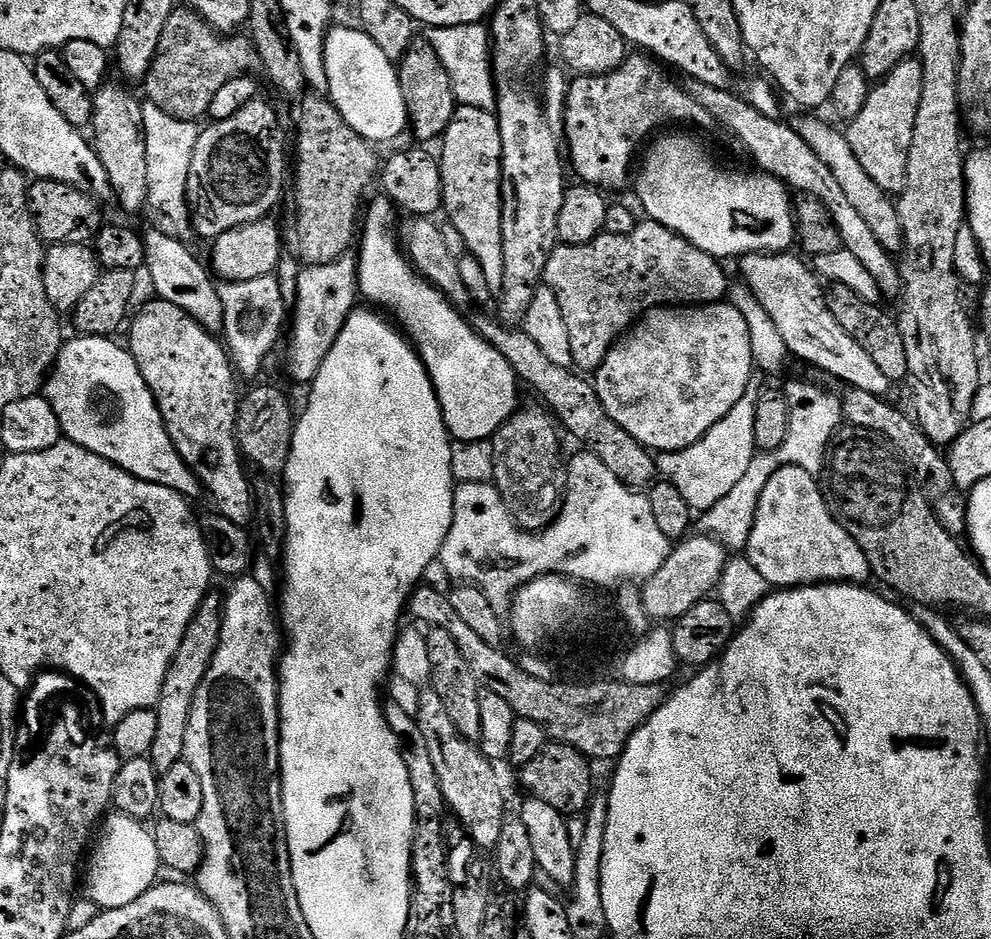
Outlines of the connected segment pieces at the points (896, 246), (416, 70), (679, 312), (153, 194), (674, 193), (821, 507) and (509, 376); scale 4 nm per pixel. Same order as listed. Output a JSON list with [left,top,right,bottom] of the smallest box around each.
[[795,114,904,253],[397,37,457,144],[594,302,754,454],[144,102,201,219],[634,136,798,258],[746,466,872,590],[358,194,518,442]]

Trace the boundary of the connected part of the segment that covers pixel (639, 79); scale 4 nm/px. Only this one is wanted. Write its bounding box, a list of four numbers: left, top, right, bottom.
[563,54,714,189]

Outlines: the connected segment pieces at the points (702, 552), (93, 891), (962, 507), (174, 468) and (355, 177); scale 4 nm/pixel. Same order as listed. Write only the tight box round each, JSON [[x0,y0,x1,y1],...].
[[642,534,729,622],[86,814,162,909],[842,386,968,538],[42,334,200,498],[294,94,382,265]]

